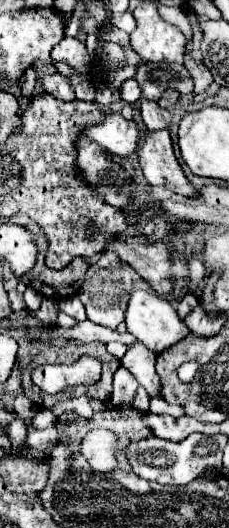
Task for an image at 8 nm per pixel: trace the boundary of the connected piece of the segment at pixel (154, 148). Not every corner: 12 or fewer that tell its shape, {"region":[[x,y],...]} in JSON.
{"region":[[169,128],[147,134],[137,156],[149,184],[195,192]]}

